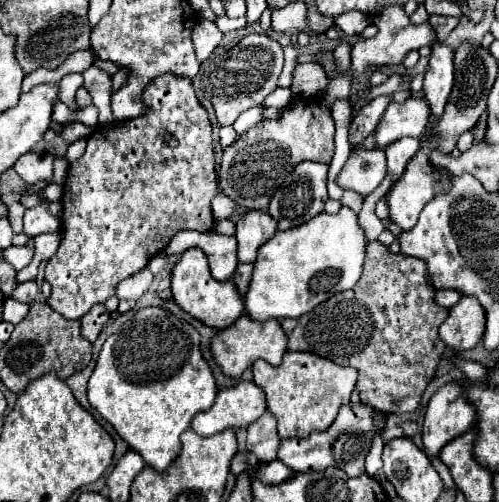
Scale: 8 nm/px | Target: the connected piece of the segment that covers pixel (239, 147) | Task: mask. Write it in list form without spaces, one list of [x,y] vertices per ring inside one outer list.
[[[292,99],[292,103],[280,113],[278,119],[262,121],[260,125],[252,127],[250,131],[240,135],[230,147],[224,149],[218,179],[222,193],[234,199],[238,205],[246,209],[266,209],[278,185],[286,179],[286,173],[290,173],[298,163],[306,159],[318,163],[330,163],[332,155],[334,155],[334,123],[330,111],[316,99]]]

